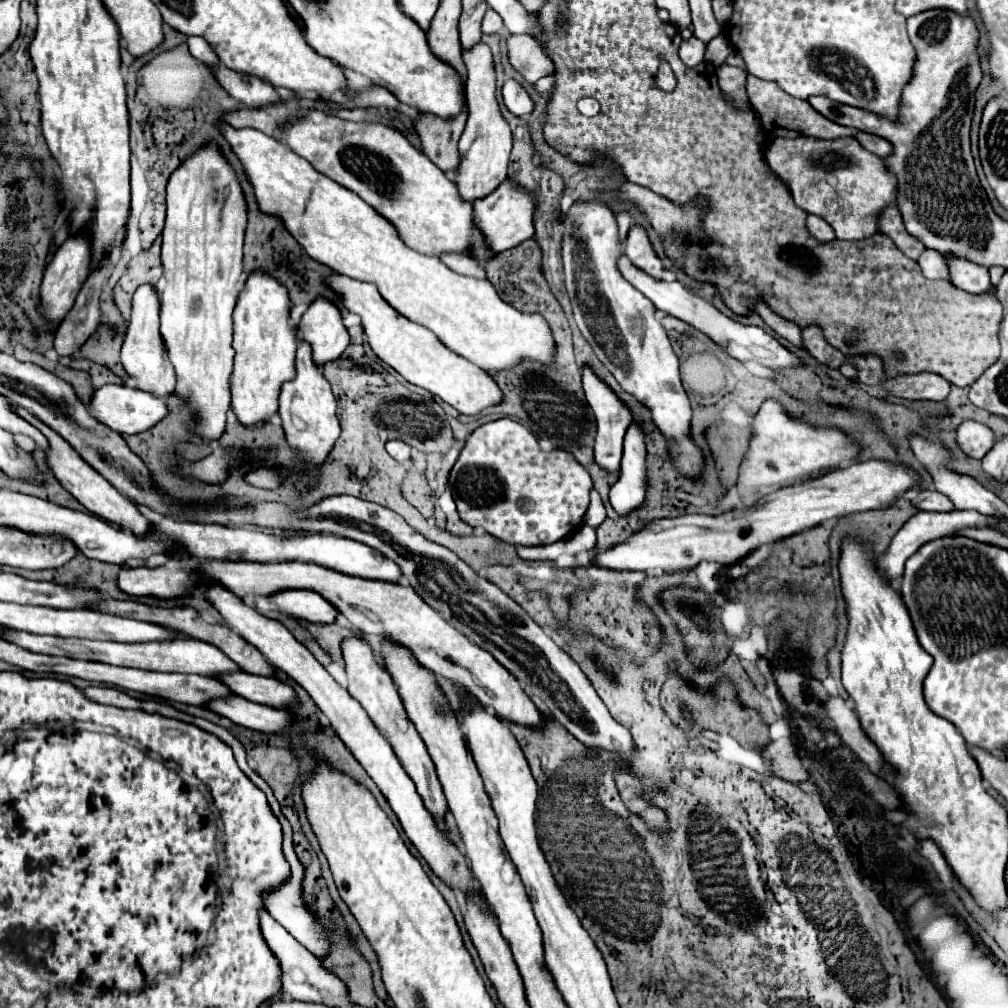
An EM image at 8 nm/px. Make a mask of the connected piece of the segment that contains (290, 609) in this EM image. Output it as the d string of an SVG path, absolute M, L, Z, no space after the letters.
M279 590L269 594L267 600L275 604L281 614L309 624L329 624L337 618L337 610L313 590Z

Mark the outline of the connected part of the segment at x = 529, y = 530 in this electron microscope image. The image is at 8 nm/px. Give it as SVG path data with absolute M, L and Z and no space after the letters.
M501 418L473 430L451 470L449 486L457 512L469 526L483 528L515 546L541 546L581 526L593 482L571 452L545 454L525 426Z

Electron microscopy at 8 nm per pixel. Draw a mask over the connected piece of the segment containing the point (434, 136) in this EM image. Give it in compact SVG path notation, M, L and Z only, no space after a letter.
M467 110L459 116L453 118L451 122L441 122L441 118L421 114L419 122L415 124L415 130L421 136L421 148L423 152L447 174L455 174L461 164L461 154L459 154L459 136L465 128L465 118Z

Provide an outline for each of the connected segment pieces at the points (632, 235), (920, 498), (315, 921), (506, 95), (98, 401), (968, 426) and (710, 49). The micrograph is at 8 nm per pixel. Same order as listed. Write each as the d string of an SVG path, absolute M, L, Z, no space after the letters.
M641 224L631 226L627 240L625 240L625 256L641 270L647 270L647 274L651 274L653 278L661 278L663 262L653 250L649 234Z
M919 490L917 494L909 496L909 500L919 510L929 510L929 512L931 510L935 510L935 512L951 512L951 510L955 510L953 502L945 494L941 494L937 490Z
M281 812L279 822L283 822L283 854L287 854L287 860L291 862L291 882L287 882L287 886L279 886L279 890L275 890L275 894L267 896L267 910L311 954L315 954L317 958L327 958L329 952L331 952L331 936L333 936L333 926L335 924L333 924L333 920L329 920L327 924L323 924L321 918L319 918L319 914L311 908L311 904L305 902L305 898L303 898L305 866L297 858L295 846L293 846L293 830L291 830L289 820L283 816L283 812Z
M509 78L505 84L503 84L503 100L505 100L505 106L517 114L517 116L527 116L533 112L535 108L535 102L533 98L527 94L527 90L513 78Z
M107 384L99 390L95 390L89 412L99 422L103 422L105 426L109 426L111 430L115 430L119 434L139 434L139 432L153 428L157 422L161 422L169 414L169 408L163 398L157 398L151 392L129 388L125 384Z
M965 420L957 428L957 442L961 450L971 458L983 458L983 454L987 454L987 450L993 446L995 434L989 426L981 422Z
M715 38L715 40L711 40L711 42L707 44L705 60L707 60L709 64L713 64L713 66L721 66L721 64L725 62L725 58L731 54L731 50L733 50L733 46L731 46L727 40Z

